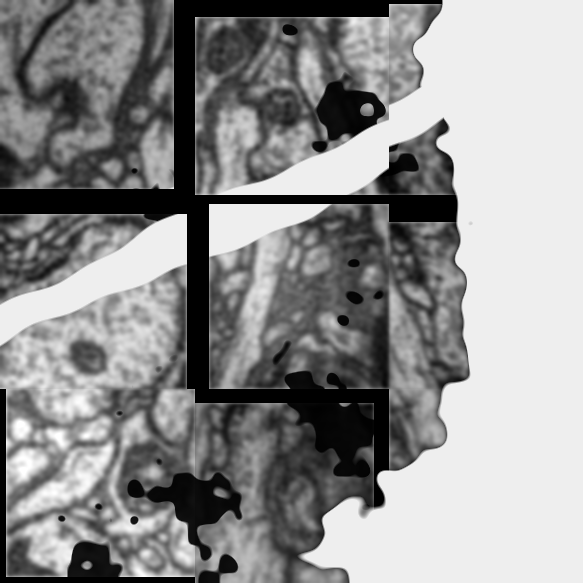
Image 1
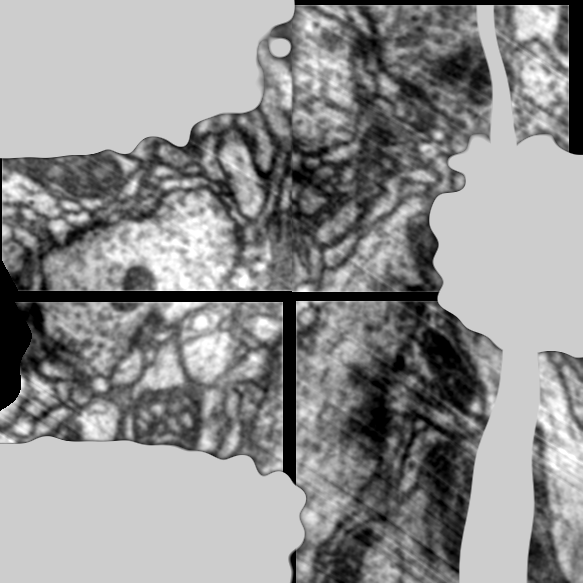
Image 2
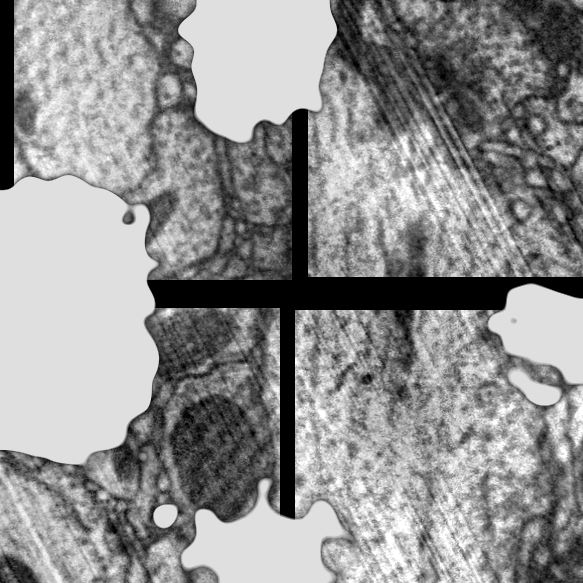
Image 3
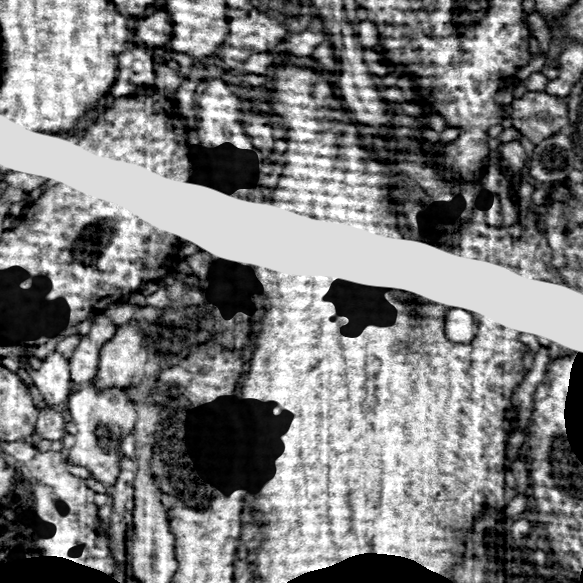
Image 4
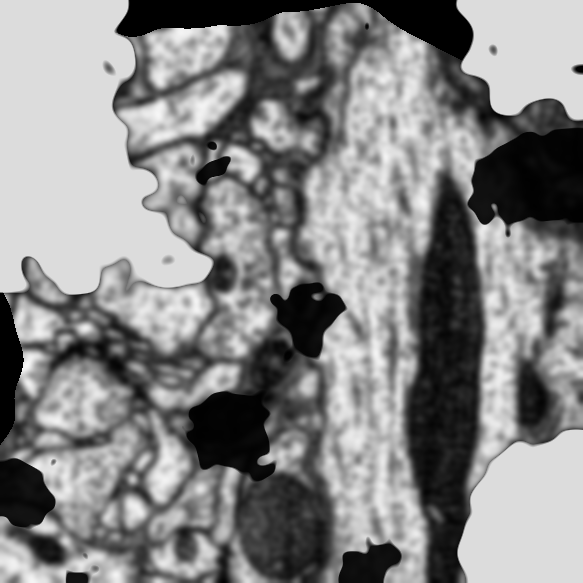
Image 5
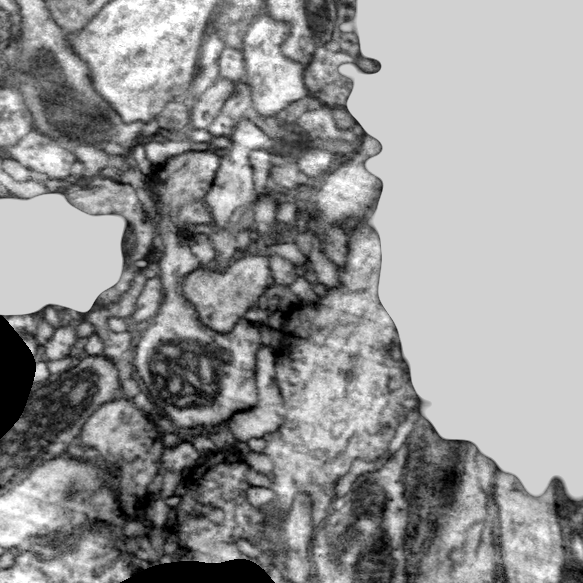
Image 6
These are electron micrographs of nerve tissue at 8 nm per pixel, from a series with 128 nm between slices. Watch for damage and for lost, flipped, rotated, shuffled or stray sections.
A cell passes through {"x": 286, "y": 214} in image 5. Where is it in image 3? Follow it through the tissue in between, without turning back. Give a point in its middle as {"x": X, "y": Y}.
{"x": 281, "y": 140}

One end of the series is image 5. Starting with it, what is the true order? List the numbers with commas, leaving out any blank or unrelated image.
5, 3, 4, 1, 2, 6

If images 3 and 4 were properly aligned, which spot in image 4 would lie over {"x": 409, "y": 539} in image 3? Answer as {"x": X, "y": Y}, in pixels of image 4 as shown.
{"x": 378, "y": 519}

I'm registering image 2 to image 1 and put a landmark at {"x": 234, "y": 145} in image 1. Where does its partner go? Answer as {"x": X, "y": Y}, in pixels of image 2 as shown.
{"x": 278, "y": 107}

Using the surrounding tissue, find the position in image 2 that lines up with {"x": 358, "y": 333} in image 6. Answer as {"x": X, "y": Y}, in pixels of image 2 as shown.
{"x": 362, "y": 378}

